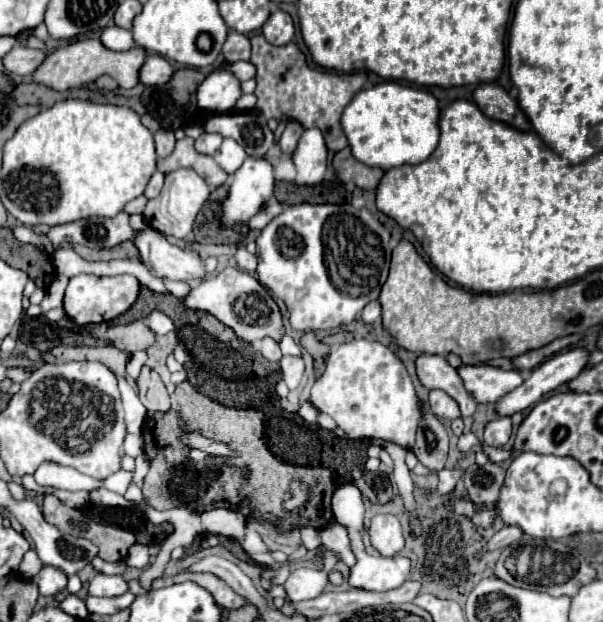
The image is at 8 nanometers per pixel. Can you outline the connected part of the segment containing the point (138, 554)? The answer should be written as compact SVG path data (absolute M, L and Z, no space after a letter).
M134 543L134 545L132 545L132 549L128 551L126 565L130 565L130 567L136 567L136 569L144 569L144 567L148 567L148 561L150 561L148 545Z

